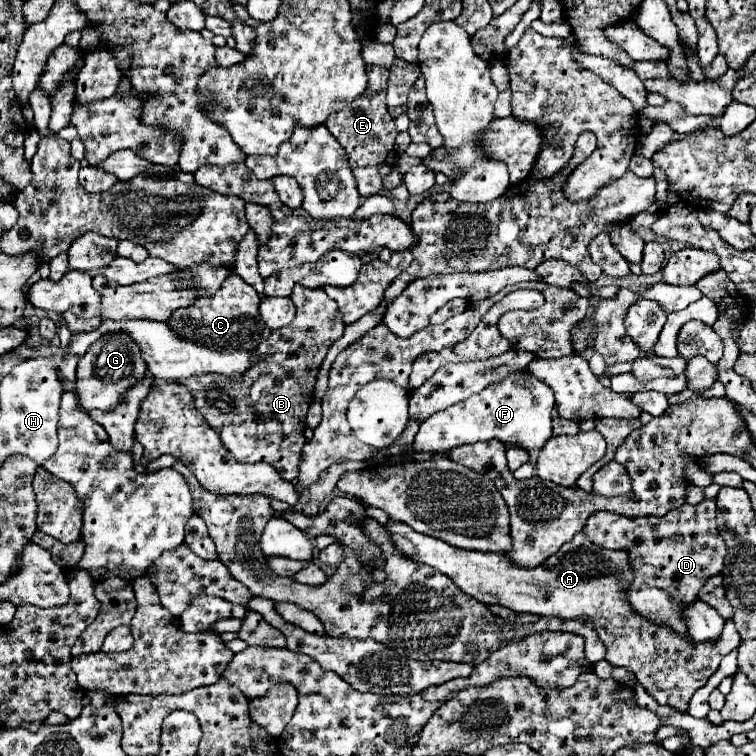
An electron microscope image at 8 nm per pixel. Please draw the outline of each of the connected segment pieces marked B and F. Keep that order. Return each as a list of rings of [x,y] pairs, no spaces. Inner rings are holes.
[[[295,286],[291,292],[291,300],[297,308],[295,318],[289,326],[277,328],[271,332],[271,336],[261,342],[253,352],[257,352],[259,360],[241,376],[223,376],[217,372],[191,376],[177,380],[181,386],[185,386],[193,400],[197,412],[209,422],[209,426],[219,434],[223,446],[235,456],[237,462],[253,464],[253,462],[269,462],[285,480],[297,478],[297,466],[301,458],[301,448],[305,444],[305,416],[313,402],[313,384],[317,378],[317,370],[329,350],[329,346],[343,336],[345,324],[341,322],[341,314],[337,310],[335,300],[331,300],[321,288],[305,288]]]
[[[529,372],[511,374],[509,378],[505,378],[505,382],[499,382],[497,386],[487,386],[485,390],[481,390],[481,394],[475,394],[465,402],[457,402],[421,422],[413,448],[417,452],[445,452],[453,446],[495,438],[505,444],[515,444],[529,454],[541,452],[547,440],[553,436],[553,406],[555,398],[549,386],[533,378],[533,374]]]

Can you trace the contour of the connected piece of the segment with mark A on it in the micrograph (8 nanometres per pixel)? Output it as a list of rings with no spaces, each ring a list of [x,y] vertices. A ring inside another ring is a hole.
[[[391,522],[387,528],[391,532],[393,544],[401,554],[447,574],[465,594],[487,606],[501,604],[519,614],[529,612],[565,620],[575,620],[581,616],[589,618],[607,648],[605,660],[609,660],[613,666],[629,668],[639,684],[659,704],[669,704],[683,714],[687,712],[695,690],[699,690],[709,680],[721,658],[741,644],[733,620],[725,620],[723,632],[717,640],[693,642],[683,634],[677,634],[677,630],[667,624],[655,624],[649,618],[643,618],[629,602],[627,588],[635,578],[633,568],[629,566],[629,558],[621,550],[607,550],[599,546],[595,548],[585,530],[575,534],[571,542],[563,544],[559,552],[547,558],[545,564],[533,570],[525,570],[513,566],[505,554],[455,548],[443,540],[415,532],[403,522]]]

